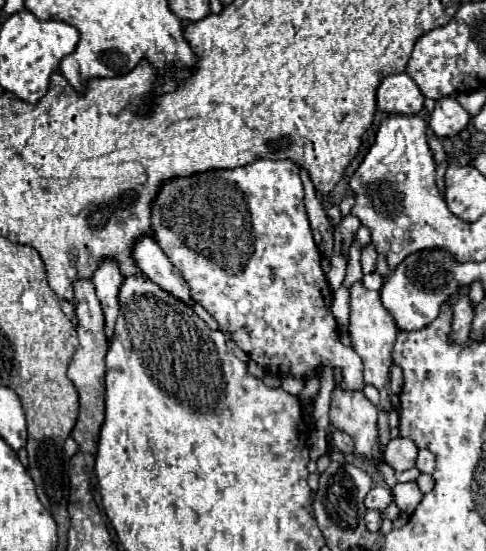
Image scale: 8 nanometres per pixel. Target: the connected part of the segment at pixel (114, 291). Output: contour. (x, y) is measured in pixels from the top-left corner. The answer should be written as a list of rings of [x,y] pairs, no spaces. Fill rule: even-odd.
[[[104,260],[100,268],[94,272],[92,282],[96,286],[96,296],[102,304],[104,316],[106,316],[106,336],[108,342],[114,334],[114,320],[118,318],[118,284],[122,284],[122,274],[118,270],[118,264],[114,260]]]

